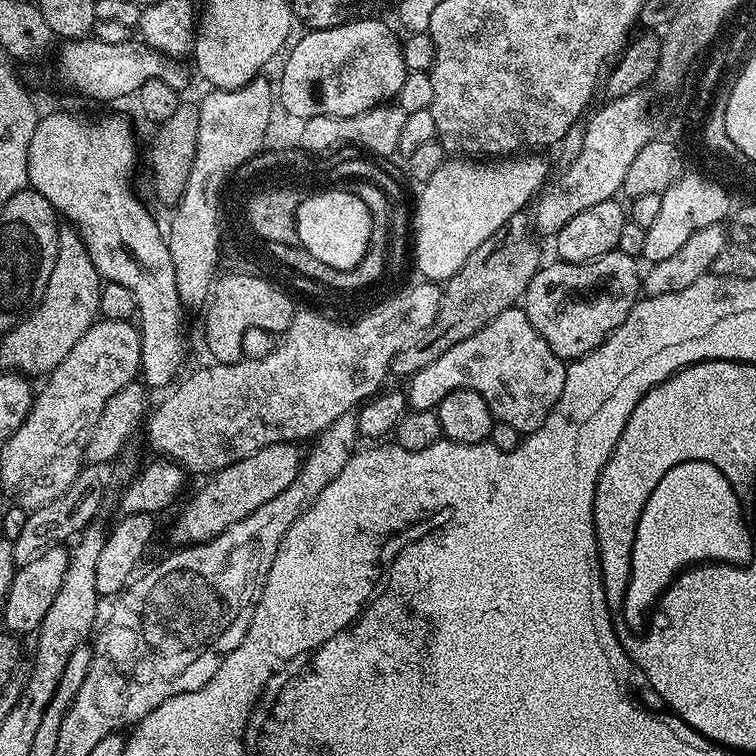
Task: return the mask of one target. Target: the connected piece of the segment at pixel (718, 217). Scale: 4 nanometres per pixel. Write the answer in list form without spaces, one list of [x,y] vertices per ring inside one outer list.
[[[680,180],[680,184],[674,183],[674,186],[661,194],[660,201],[662,206],[658,210],[658,218],[654,218],[654,226],[647,228],[646,246],[642,246],[642,257],[645,261],[648,260],[649,265],[671,258],[693,234],[698,234],[698,230],[706,230],[706,226],[727,221],[734,208],[734,203],[728,199],[725,192],[720,192],[720,188],[712,188],[712,183],[705,180]]]

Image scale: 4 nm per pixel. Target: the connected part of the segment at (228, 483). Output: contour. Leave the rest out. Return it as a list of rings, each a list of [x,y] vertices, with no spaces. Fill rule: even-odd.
[[[271,444],[205,479],[208,481],[189,498],[188,505],[172,524],[172,540],[176,543],[173,545],[205,544],[234,526],[234,522],[242,522],[242,518],[254,514],[270,498],[278,498],[300,472],[302,452],[298,449],[296,444]]]

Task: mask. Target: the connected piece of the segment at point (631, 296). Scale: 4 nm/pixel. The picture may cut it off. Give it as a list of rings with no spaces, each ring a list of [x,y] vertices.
[[[618,251],[592,260],[589,264],[555,263],[545,263],[534,274],[530,286],[524,291],[522,307],[526,318],[530,318],[530,326],[546,338],[546,346],[550,346],[560,360],[571,362],[582,358],[587,352],[593,352],[623,322],[626,314],[630,314],[642,296],[642,268],[636,265],[639,264],[637,257]]]

